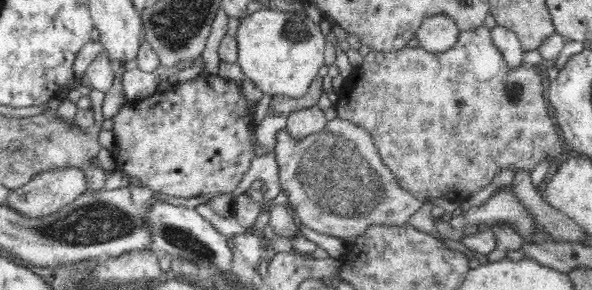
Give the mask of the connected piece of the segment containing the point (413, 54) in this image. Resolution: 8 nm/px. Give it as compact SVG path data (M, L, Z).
M485 26L474 31L462 31L458 36L458 42L453 47L441 53L426 52L420 47L401 48L399 51L385 52L383 55L377 51L370 51L364 62L355 69L353 75L346 79L344 86L337 93L338 100L335 104L338 118L345 118L346 121L354 122L362 126L372 136L378 153L386 167L390 169L392 176L396 177L402 187L410 191L418 200L425 201L427 198L447 198L448 200L466 200L473 192L485 187L486 183L494 178L494 175L502 169L514 168L518 171L532 172L534 167L543 159L548 157L552 166L556 166L566 157L562 150L562 142L558 141L560 135L551 120L549 110L546 106L546 98L542 97L541 77L536 68L522 66L518 70L510 69L504 59L503 54L493 43L491 30Z

